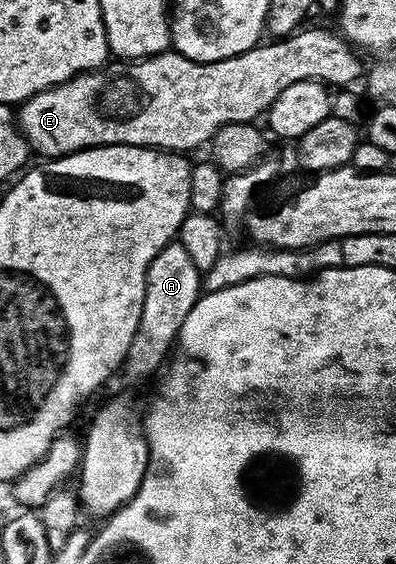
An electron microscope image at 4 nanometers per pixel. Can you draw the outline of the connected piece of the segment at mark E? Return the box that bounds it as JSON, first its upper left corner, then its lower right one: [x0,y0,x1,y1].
[17,27,365,158]

